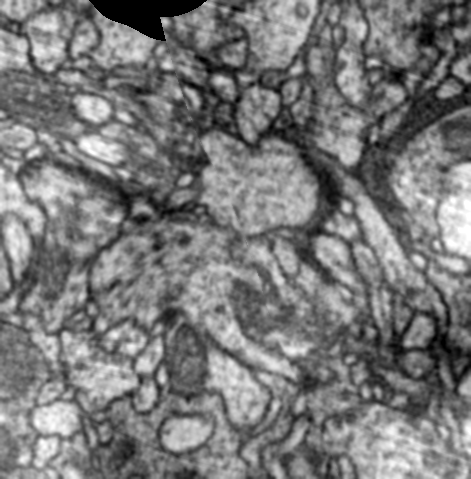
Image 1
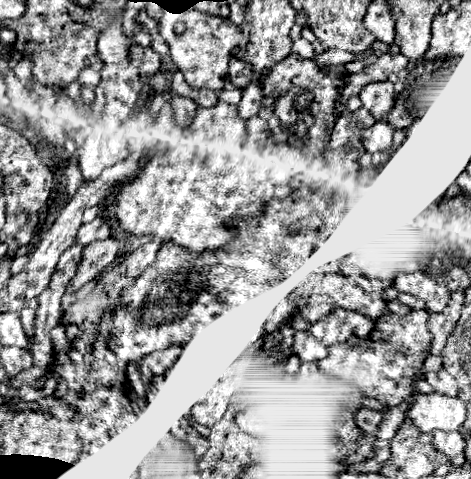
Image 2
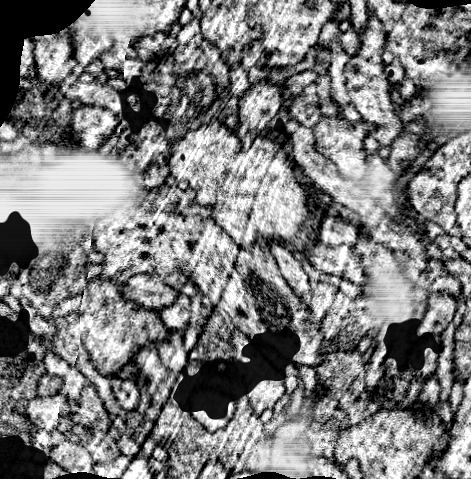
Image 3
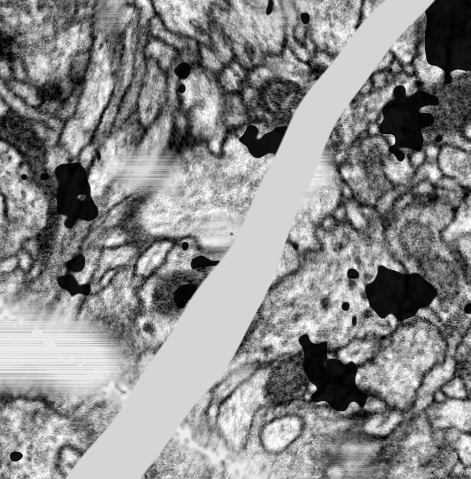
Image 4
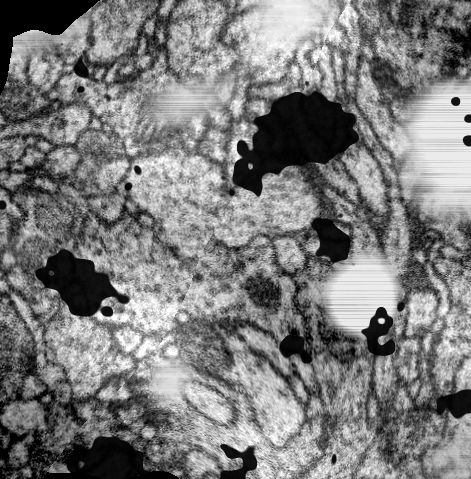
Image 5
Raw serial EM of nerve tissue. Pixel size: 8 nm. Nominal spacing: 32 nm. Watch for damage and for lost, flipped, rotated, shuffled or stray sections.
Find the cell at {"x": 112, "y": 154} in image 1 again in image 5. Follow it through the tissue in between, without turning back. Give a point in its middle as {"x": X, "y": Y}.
{"x": 62, "y": 161}

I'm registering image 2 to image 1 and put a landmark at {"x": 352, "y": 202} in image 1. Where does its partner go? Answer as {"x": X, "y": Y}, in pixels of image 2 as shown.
{"x": 84, "y": 210}

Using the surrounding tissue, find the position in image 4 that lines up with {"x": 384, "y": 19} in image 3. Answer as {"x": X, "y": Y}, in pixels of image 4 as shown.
{"x": 91, "y": 3}

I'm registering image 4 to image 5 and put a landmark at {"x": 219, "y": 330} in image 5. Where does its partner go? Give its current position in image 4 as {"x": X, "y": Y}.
{"x": 271, "y": 367}

